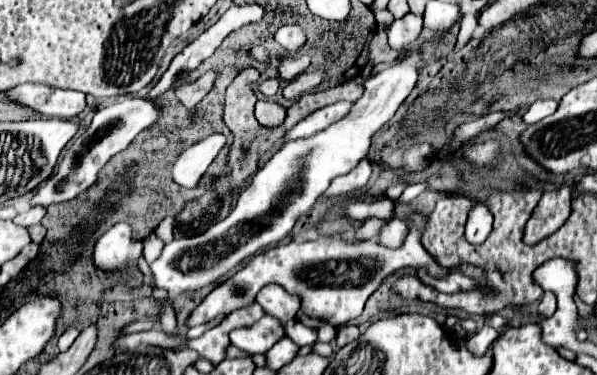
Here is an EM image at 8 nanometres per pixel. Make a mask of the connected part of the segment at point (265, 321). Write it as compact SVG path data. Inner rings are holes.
M263 316L249 328L231 330L231 344L249 354L267 352L279 338L283 338L283 324L275 316Z

